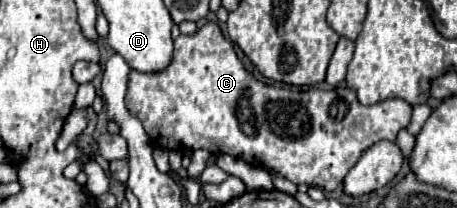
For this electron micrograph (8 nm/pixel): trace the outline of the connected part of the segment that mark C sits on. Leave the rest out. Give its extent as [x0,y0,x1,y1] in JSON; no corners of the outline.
[133,22,413,192]

